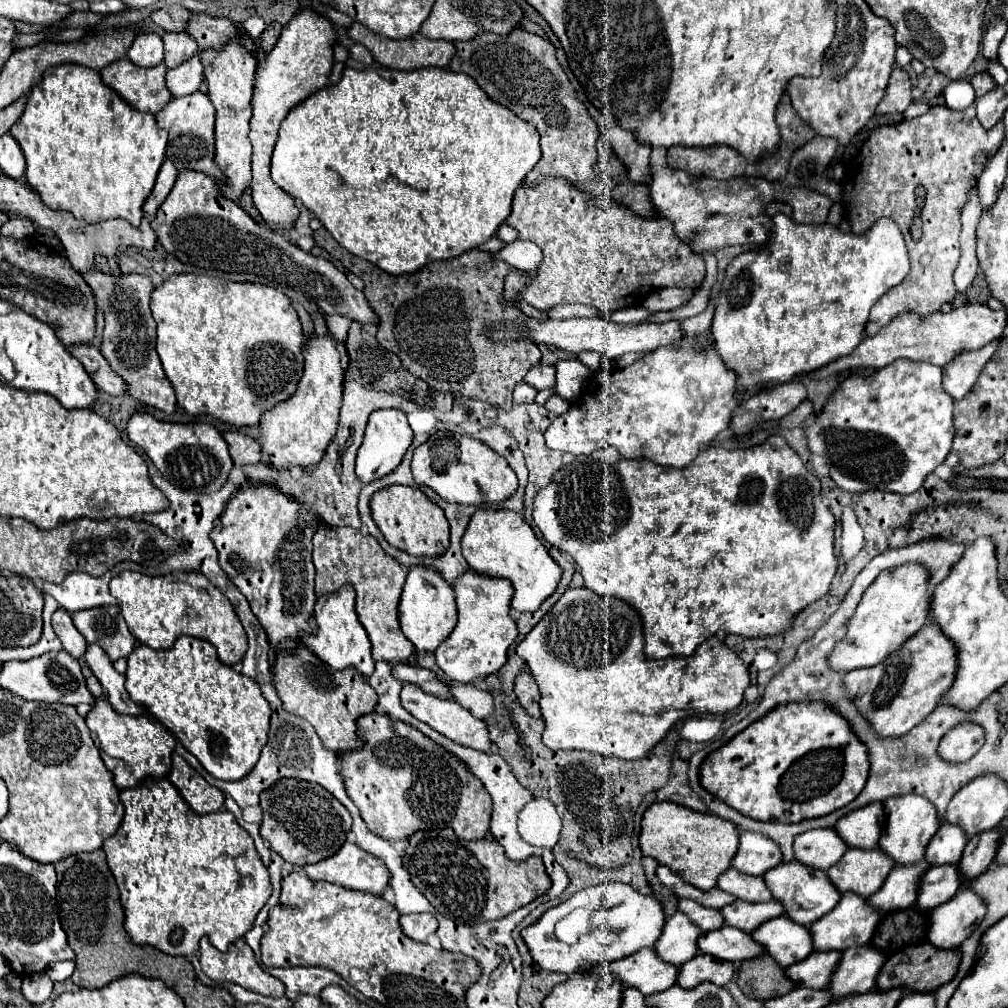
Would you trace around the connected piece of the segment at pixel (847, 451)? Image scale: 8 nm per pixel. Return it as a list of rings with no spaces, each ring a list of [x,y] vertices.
[[[898,359],[870,377],[852,375],[844,379],[812,425],[802,425],[808,449],[832,465],[832,481],[848,493],[890,491],[898,495],[914,493],[926,475],[930,475],[952,451],[952,399],[942,391],[942,369],[922,361]]]

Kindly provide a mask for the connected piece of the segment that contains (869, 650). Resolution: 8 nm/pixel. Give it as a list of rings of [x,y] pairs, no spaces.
[[[900,565],[890,571],[882,571],[876,581],[864,591],[854,615],[848,619],[846,635],[834,645],[828,665],[832,671],[852,671],[862,667],[874,667],[886,657],[902,649],[902,645],[926,625],[926,607],[930,607],[928,575],[916,565]]]

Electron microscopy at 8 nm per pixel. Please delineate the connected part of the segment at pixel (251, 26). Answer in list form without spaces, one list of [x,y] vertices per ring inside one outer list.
[[[252,15],[252,17],[248,17],[248,19],[242,23],[242,27],[246,29],[246,33],[248,33],[252,39],[260,39],[262,31],[266,29],[266,23],[264,23],[264,19],[262,19],[262,17]]]

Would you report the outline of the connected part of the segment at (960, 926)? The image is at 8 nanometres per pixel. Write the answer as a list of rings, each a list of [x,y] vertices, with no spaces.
[[[962,887],[950,901],[930,911],[926,941],[944,951],[960,947],[978,921],[982,921],[984,911],[984,903],[974,895],[972,887]]]

